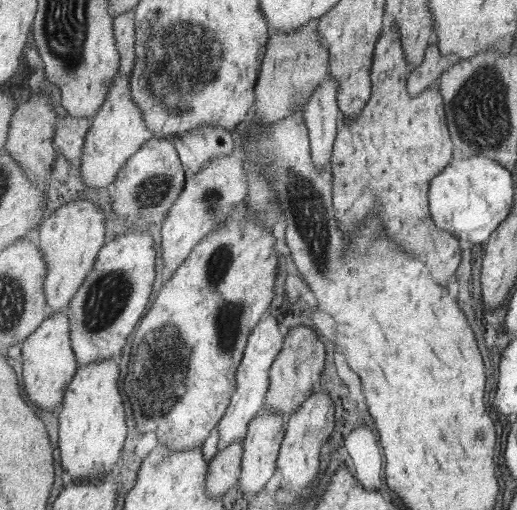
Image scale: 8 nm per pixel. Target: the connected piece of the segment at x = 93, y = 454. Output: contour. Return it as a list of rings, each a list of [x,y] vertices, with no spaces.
[[[109,359],[79,368],[64,396],[59,413],[61,466],[73,479],[95,480],[107,476],[119,462],[127,440],[125,402],[119,390],[121,366],[119,360]]]

